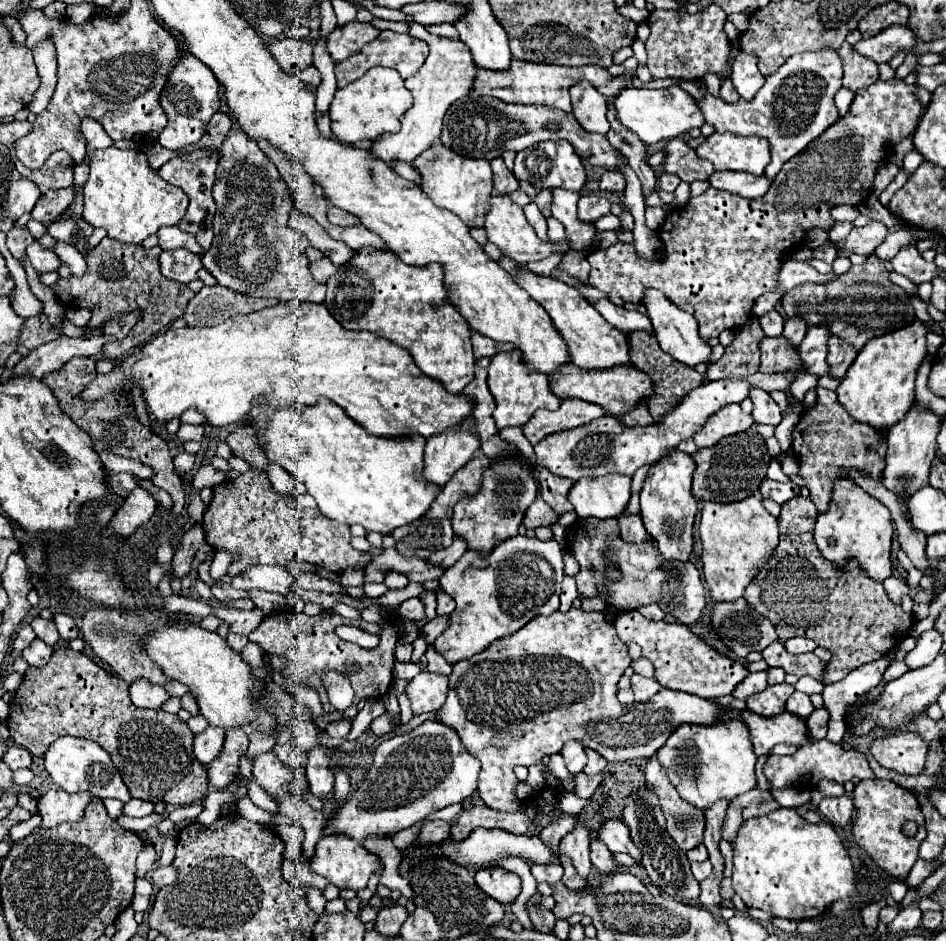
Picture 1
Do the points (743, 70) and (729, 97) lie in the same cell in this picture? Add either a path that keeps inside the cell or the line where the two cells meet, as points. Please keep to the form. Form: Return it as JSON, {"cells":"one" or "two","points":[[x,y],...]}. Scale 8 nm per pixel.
{"cells":"two","points":[[727,76],[732,80],[732,83],[734,84],[734,87],[736,88],[736,91],[739,93],[739,96],[741,98]]}

